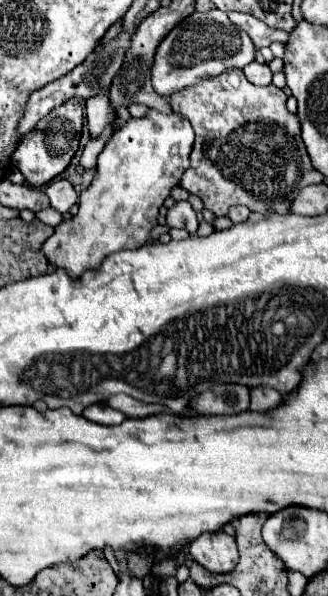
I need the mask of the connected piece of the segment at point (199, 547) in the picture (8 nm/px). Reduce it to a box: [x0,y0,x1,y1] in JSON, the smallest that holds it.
[189,531,237,573]

